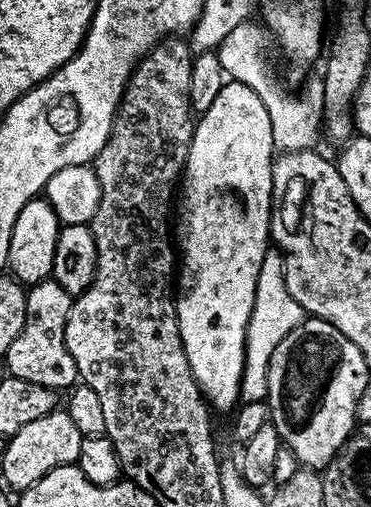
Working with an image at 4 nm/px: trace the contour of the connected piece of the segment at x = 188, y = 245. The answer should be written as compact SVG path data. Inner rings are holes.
M228 79L213 106L198 117L177 188L177 211L173 216L173 236L177 241L177 295L174 302L175 313L179 316L179 333L193 378L212 409L231 410L241 400L247 327L257 294L257 274L261 274L261 262L269 251L271 240L271 165L276 155L273 126L265 102L261 102L249 86Z

